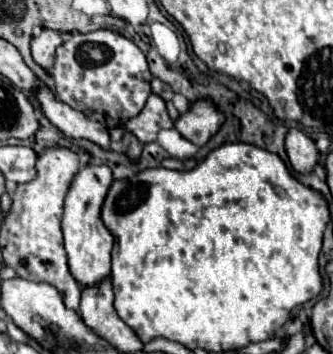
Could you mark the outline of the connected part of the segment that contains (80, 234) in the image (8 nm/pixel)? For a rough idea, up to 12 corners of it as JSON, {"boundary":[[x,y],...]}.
{"boundary":[[85,165],[65,199],[63,235],[75,281],[109,275],[113,235],[101,203],[109,165]]}

